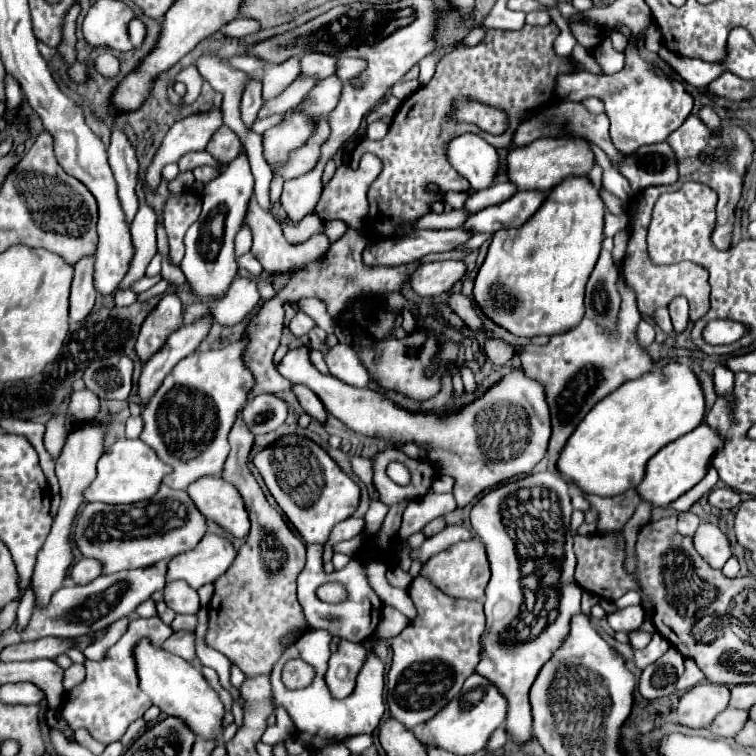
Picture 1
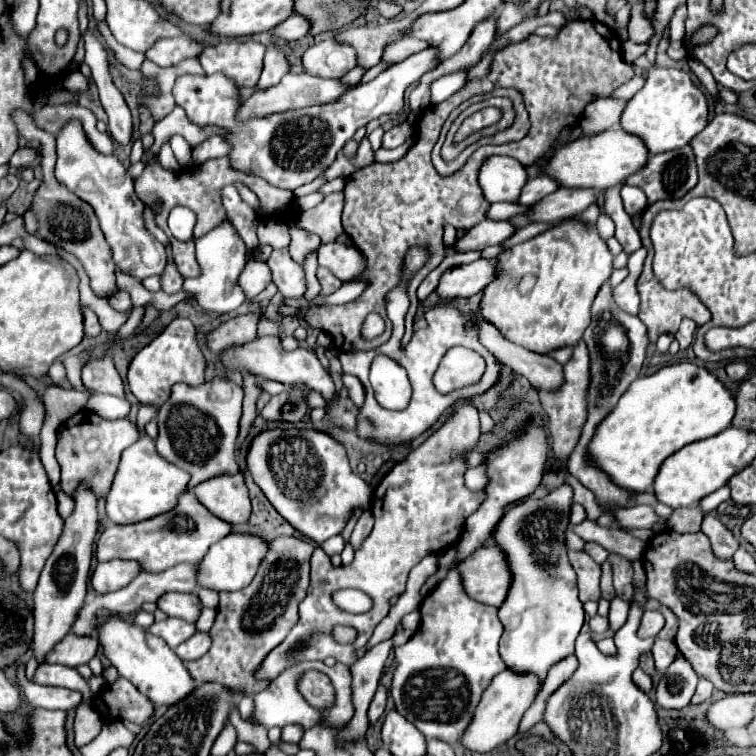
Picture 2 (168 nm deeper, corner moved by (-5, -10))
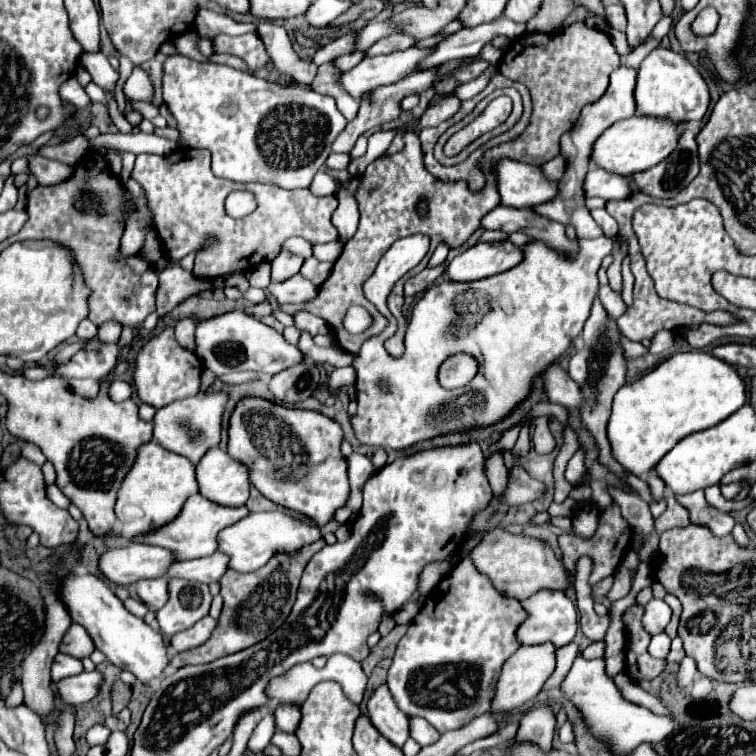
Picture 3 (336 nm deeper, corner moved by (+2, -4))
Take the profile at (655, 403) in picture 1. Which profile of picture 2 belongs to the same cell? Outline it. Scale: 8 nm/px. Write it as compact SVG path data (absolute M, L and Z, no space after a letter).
M689 362L671 364L651 376L637 378L627 388L627 392L619 398L613 412L597 426L597 432L589 444L589 456L601 470L605 470L611 476L611 480L617 486L635 490L635 492L651 490L653 480L659 472L659 466L663 464L667 456L681 450L685 444L691 444L691 442L723 432L727 426L731 426L735 408L737 404L729 388L713 372L709 372L703 366L689 364Z

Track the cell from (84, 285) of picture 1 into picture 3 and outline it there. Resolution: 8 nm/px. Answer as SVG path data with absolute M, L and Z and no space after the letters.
M86 318L86 320L82 320L82 322L80 322L76 336L78 336L80 340L90 340L90 338L94 338L94 336L96 336L96 332L98 332L96 324L94 324L94 322L90 322L90 320Z

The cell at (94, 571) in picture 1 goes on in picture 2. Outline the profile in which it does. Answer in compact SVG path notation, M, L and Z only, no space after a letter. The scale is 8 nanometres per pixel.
M133 560L99 562L91 576L91 586L99 594L115 592L119 588L125 588L139 572L141 572L141 568Z

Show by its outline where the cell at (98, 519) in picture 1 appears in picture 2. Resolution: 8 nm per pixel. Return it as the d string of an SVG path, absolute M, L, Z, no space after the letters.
M185 492L179 498L179 504L175 510L155 516L145 522L129 524L129 526L119 526L119 524L107 524L103 534L99 536L97 542L97 560L113 560L113 558L123 558L123 560L137 560L143 568L143 572L163 572L171 566L177 566L181 562L193 562L199 564L211 544L219 542L231 532L231 524L213 516L193 492Z

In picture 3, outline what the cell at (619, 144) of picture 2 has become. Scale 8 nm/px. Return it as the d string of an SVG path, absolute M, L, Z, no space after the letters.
M632 116L612 124L608 130L600 134L600 138L592 146L590 164L594 168L602 168L612 174L632 176L636 172L648 170L662 162L674 148L678 134L684 130L686 124L668 124L668 120L652 120L648 116Z

